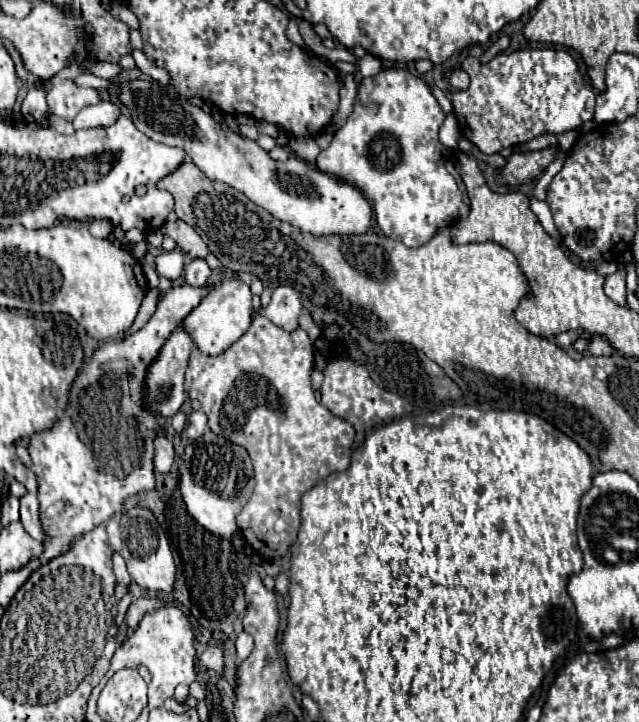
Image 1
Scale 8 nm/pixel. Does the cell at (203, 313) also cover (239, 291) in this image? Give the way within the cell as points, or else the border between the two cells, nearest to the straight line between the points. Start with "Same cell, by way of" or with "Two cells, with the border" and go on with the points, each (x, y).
Same cell, by way of (211, 317)

